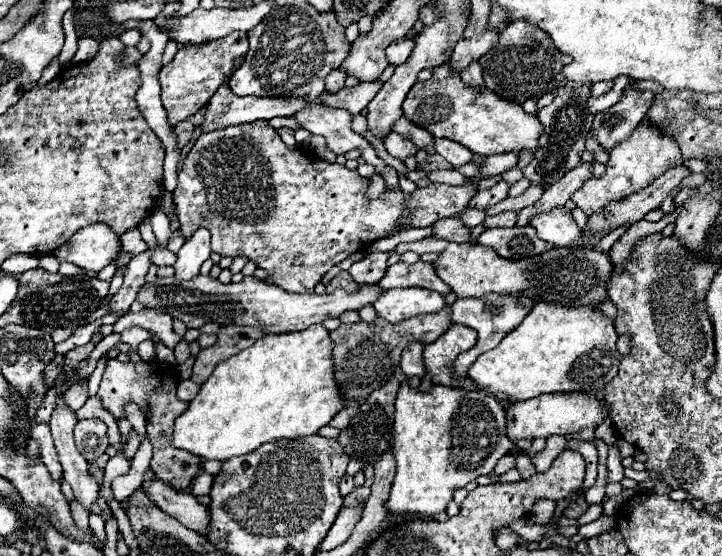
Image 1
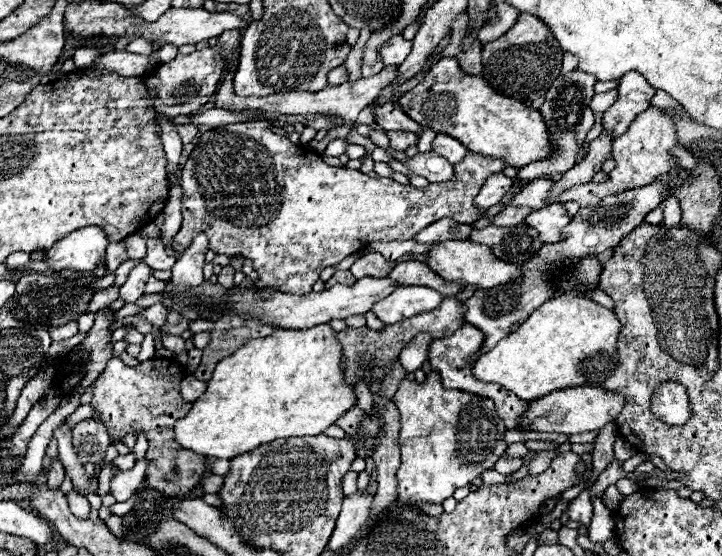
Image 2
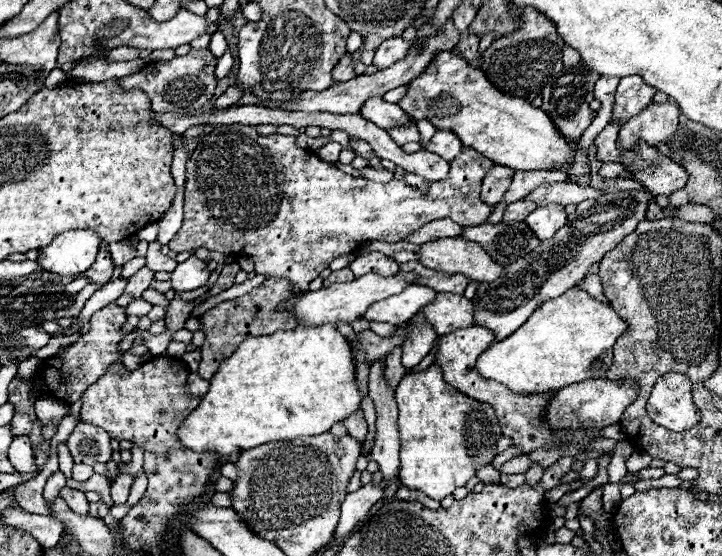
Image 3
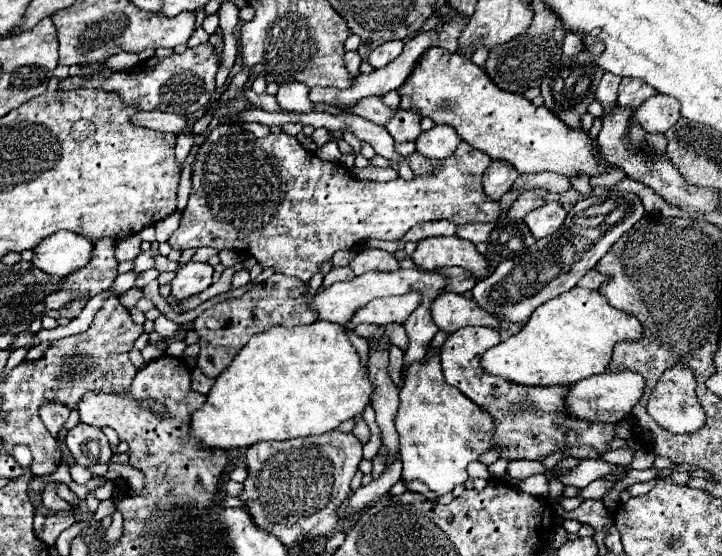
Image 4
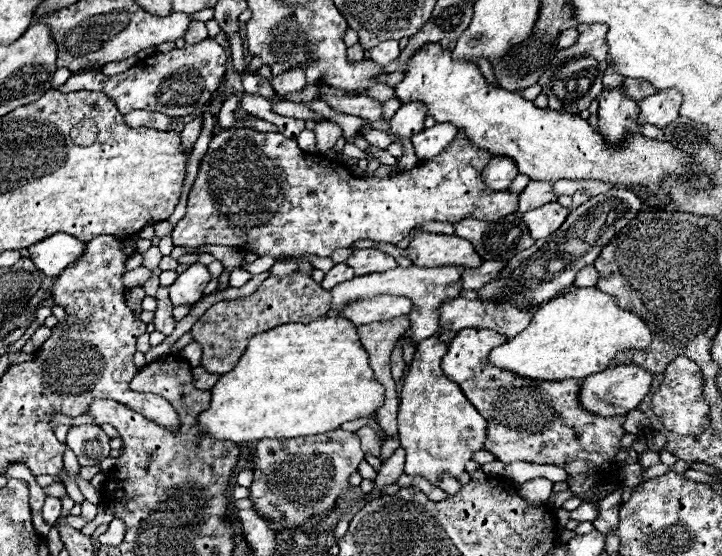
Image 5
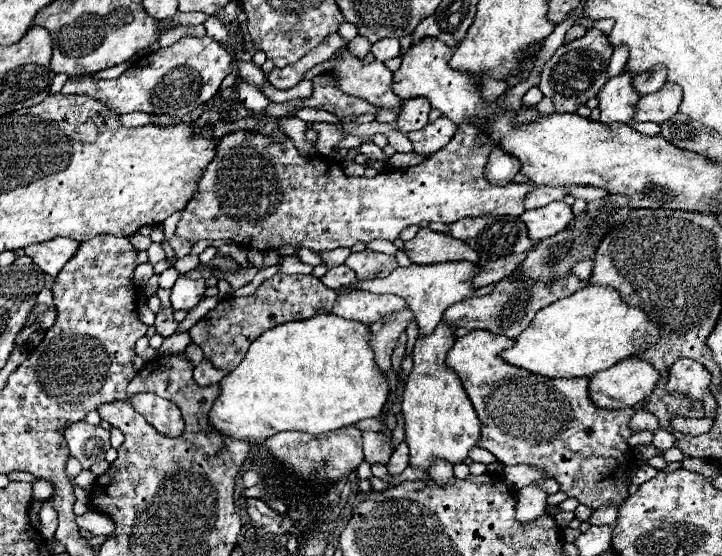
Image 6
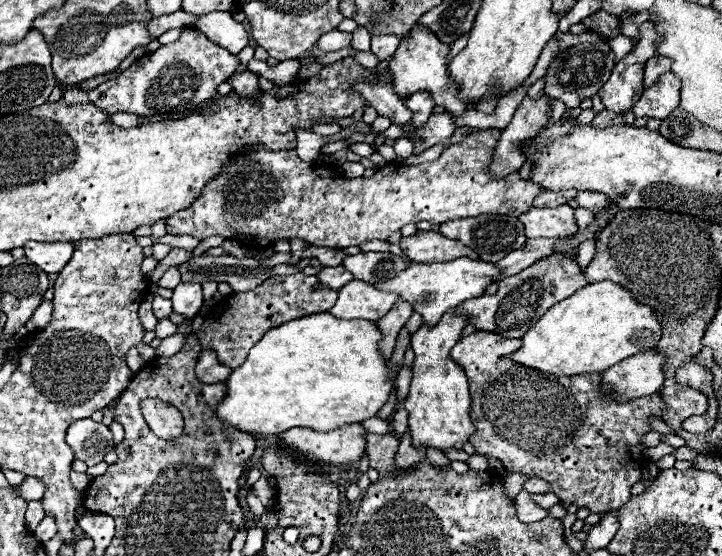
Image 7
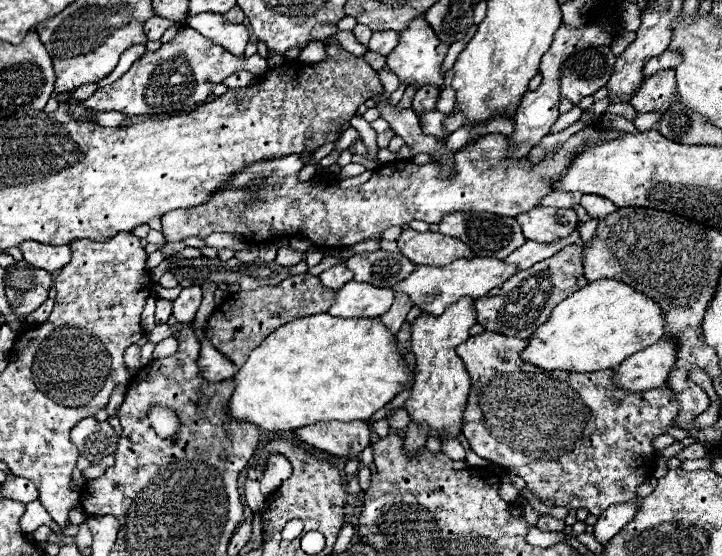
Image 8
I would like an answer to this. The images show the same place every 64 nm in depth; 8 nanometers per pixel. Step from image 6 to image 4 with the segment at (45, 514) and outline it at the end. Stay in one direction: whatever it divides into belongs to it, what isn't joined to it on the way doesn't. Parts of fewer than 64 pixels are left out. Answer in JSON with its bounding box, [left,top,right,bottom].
[42,482,70,512]

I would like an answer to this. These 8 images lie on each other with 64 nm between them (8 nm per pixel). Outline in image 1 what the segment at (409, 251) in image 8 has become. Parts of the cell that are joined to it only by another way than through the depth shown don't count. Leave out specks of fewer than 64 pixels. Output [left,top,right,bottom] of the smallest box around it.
[434,242,612,308]

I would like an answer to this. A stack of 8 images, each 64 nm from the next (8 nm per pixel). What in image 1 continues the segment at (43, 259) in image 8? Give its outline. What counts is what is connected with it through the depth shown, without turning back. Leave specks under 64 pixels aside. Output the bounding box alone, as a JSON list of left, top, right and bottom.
[54,222,120,272]

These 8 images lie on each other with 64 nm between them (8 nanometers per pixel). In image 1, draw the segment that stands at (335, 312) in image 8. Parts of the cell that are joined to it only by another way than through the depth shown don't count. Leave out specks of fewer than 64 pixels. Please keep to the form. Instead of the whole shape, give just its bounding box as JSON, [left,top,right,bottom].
[374,288,446,322]

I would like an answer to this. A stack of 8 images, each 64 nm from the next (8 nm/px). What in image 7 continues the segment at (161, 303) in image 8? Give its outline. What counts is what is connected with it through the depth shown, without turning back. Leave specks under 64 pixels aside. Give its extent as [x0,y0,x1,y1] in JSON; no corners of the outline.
[152,296,172,320]

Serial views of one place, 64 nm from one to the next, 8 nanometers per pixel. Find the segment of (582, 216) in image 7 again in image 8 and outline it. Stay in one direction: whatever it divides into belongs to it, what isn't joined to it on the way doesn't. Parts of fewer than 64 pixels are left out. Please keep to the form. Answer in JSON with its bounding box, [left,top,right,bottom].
[579,217,598,248]

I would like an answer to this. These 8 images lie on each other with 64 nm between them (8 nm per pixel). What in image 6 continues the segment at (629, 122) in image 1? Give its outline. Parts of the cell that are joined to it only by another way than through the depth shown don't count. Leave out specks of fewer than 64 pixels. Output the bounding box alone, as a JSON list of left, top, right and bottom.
[632,68,666,96]

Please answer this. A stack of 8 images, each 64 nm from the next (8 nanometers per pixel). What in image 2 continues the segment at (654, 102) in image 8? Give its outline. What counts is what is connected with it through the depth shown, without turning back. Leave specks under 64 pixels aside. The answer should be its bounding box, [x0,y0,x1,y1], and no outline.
[506,106,678,210]

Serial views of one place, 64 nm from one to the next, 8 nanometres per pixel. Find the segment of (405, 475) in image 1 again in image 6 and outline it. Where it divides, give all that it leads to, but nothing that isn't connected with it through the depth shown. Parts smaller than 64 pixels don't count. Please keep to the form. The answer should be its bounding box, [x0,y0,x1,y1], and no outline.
[402,322,482,472]

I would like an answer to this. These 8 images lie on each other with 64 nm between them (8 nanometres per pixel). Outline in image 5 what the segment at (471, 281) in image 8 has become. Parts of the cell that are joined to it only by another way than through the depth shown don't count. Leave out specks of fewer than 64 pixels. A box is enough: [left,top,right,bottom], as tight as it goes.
[328,266,462,346]

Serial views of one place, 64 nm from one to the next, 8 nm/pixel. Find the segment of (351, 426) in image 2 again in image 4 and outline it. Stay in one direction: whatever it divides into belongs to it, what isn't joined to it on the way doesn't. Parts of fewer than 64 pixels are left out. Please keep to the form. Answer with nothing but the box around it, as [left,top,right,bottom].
[352,416,370,444]

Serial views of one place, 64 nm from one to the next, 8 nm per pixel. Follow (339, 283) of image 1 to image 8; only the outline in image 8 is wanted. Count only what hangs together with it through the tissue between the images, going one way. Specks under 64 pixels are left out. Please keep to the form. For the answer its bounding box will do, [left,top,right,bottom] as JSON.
[318,264,352,290]

